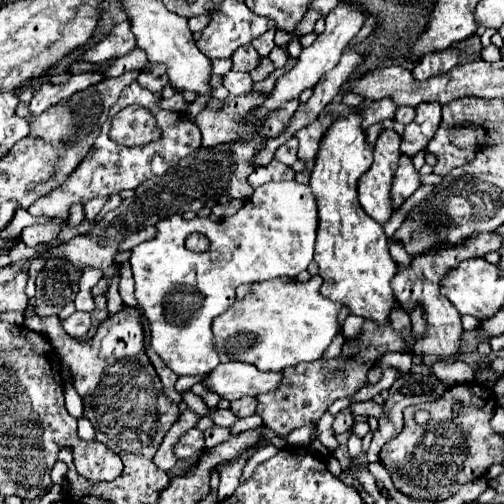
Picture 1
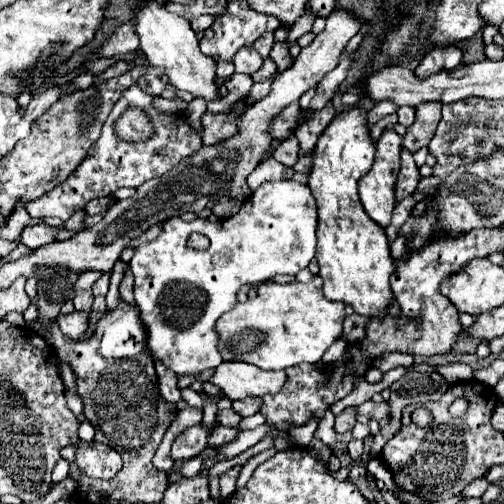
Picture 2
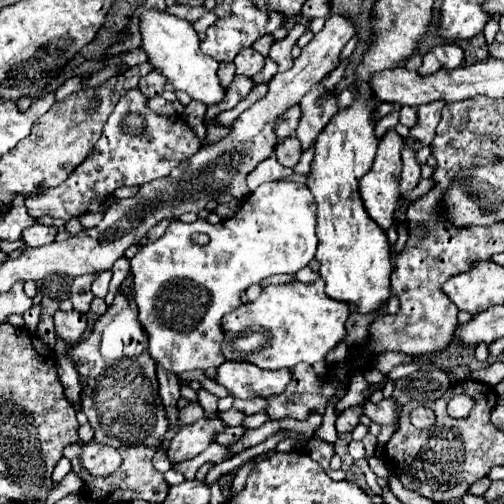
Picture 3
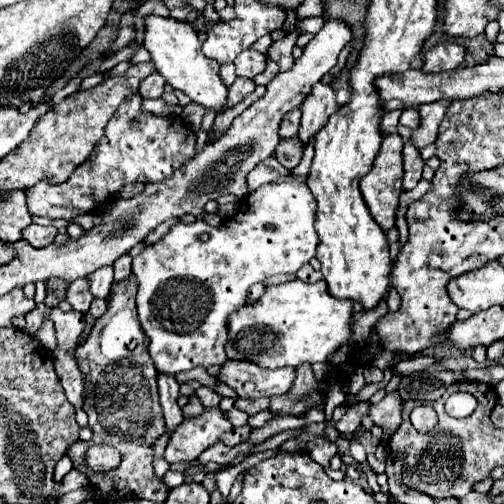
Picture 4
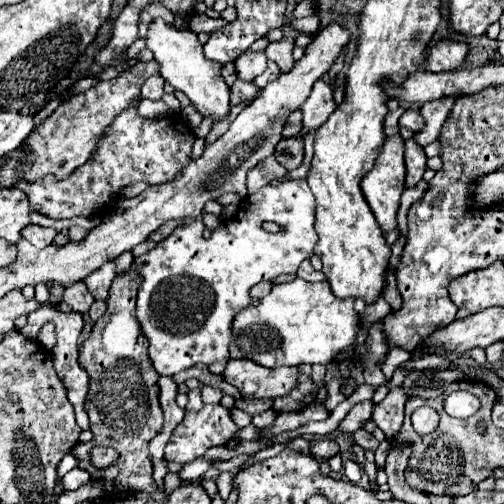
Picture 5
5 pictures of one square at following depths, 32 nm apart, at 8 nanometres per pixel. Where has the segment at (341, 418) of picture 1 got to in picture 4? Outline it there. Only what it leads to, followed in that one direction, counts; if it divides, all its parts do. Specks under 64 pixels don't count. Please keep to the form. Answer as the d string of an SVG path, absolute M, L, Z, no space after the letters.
M358 402L358 404L350 406L346 416L336 424L336 430L340 434L354 434L360 428L362 418L368 416L368 408L370 408L370 402Z

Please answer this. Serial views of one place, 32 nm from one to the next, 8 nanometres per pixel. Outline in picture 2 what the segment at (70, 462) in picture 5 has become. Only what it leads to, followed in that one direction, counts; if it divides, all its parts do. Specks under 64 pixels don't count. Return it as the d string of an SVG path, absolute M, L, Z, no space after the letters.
M60 459L52 471L51 475L51 478L53 479L52 482L54 484L57 484L64 480L68 476L69 470L70 470L69 463L64 459Z

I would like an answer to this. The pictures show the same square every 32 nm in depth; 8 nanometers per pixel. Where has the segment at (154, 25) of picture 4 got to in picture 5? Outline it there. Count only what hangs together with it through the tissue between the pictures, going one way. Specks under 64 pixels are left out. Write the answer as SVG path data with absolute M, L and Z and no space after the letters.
M154 20L146 34L146 46L154 52L154 60L160 62L160 74L164 80L176 90L184 92L190 98L192 106L202 114L202 118L212 118L218 122L230 114L230 86L220 74L222 66L204 56L202 44L192 30L178 32L172 24Z

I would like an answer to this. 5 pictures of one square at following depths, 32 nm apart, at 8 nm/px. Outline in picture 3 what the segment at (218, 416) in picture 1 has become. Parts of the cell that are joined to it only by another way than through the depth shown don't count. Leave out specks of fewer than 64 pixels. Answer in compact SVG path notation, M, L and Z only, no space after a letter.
M230 408L230 410L222 412L222 416L224 416L224 420L226 420L228 426L242 426L242 424L244 424L244 418L246 418L246 416L244 416L240 410L236 410L236 408Z

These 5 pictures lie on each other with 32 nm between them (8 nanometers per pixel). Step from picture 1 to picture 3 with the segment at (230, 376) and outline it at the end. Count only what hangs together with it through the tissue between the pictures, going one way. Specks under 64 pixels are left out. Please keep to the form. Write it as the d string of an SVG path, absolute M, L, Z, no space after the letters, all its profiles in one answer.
M224 362L214 380L226 386L234 398L268 398L286 390L292 380L292 370L262 370L250 362Z

